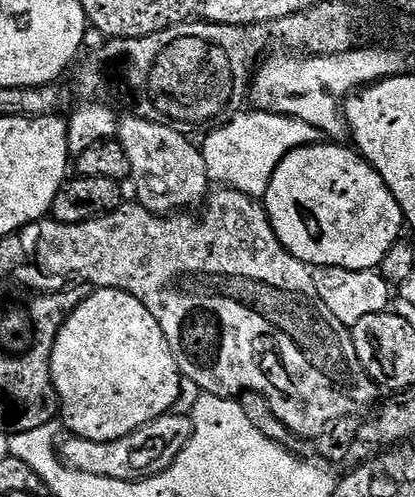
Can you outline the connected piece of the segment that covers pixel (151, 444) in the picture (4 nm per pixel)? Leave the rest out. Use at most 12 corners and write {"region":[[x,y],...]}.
{"region":[[163,415],[108,443],[64,438],[67,466],[139,481],[175,464],[193,430]]}

